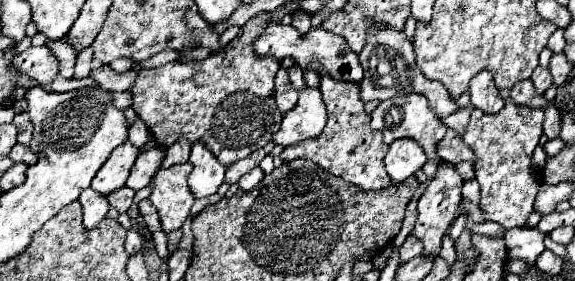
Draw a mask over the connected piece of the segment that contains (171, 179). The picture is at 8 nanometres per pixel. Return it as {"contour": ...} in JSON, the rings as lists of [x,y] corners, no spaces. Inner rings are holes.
{"contour":[[[173,165],[169,169],[159,169],[153,177],[153,191],[149,201],[155,205],[163,231],[175,231],[189,217],[189,209],[195,201],[193,193],[187,187],[187,177],[191,173],[191,165]]]}

